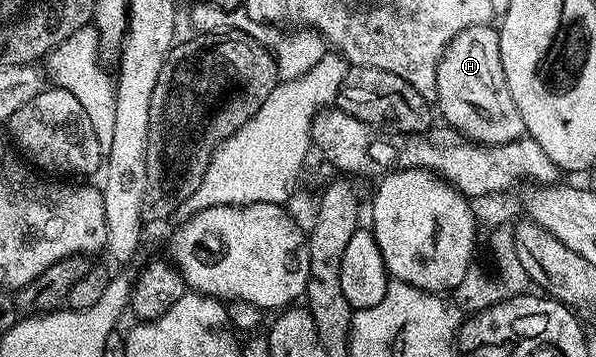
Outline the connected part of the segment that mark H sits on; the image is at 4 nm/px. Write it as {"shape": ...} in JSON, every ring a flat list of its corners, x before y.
{"shape":[[475,24,472,28,461,30,447,43,447,49,437,66,437,90,435,91,437,112,444,116,446,127,454,128,469,142,479,146,498,146,514,140,524,139,527,127,513,102,505,70,501,66,501,46,499,34,494,27,486,24]]}

